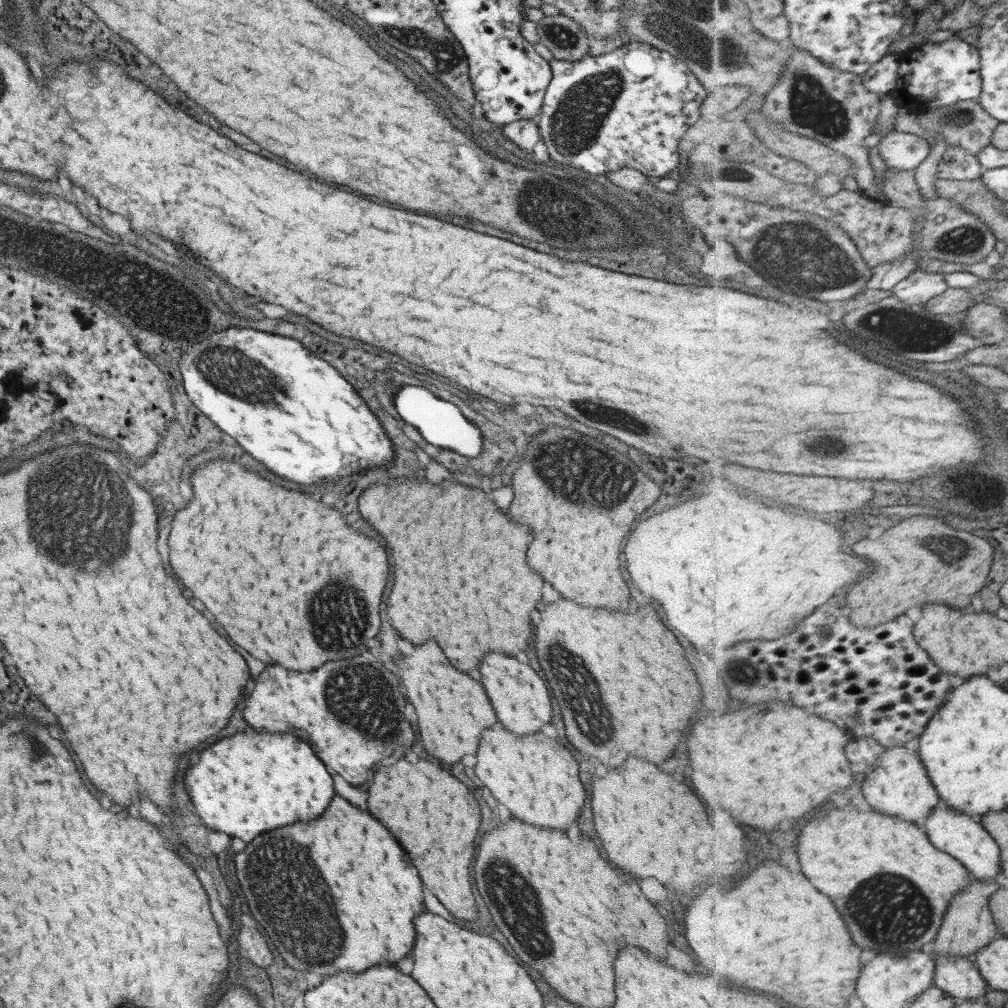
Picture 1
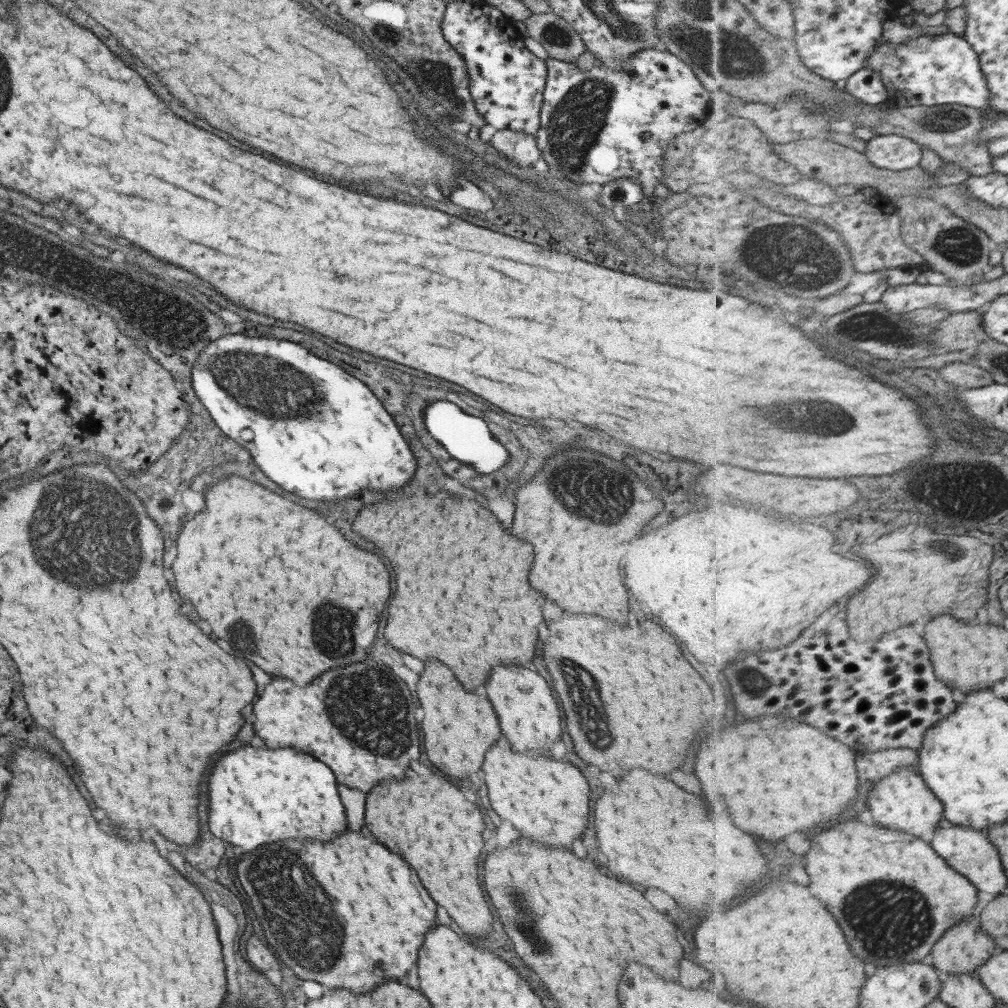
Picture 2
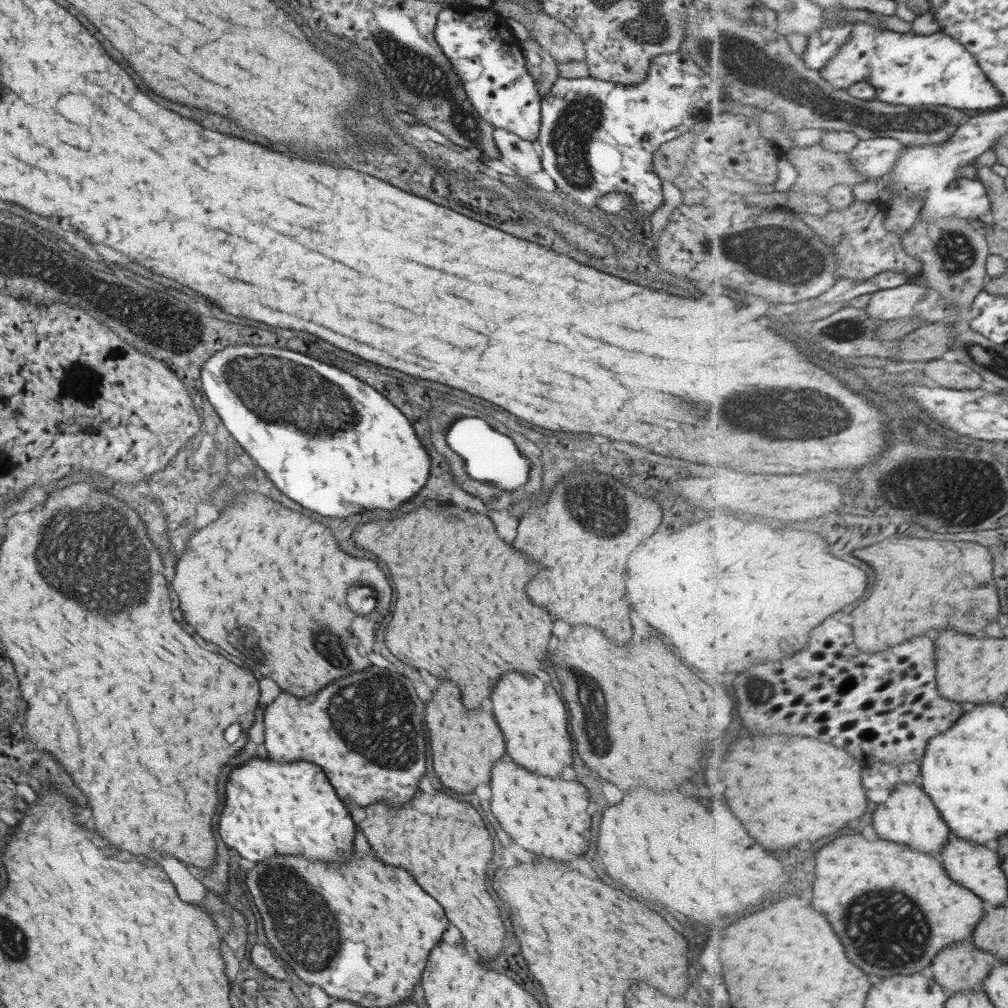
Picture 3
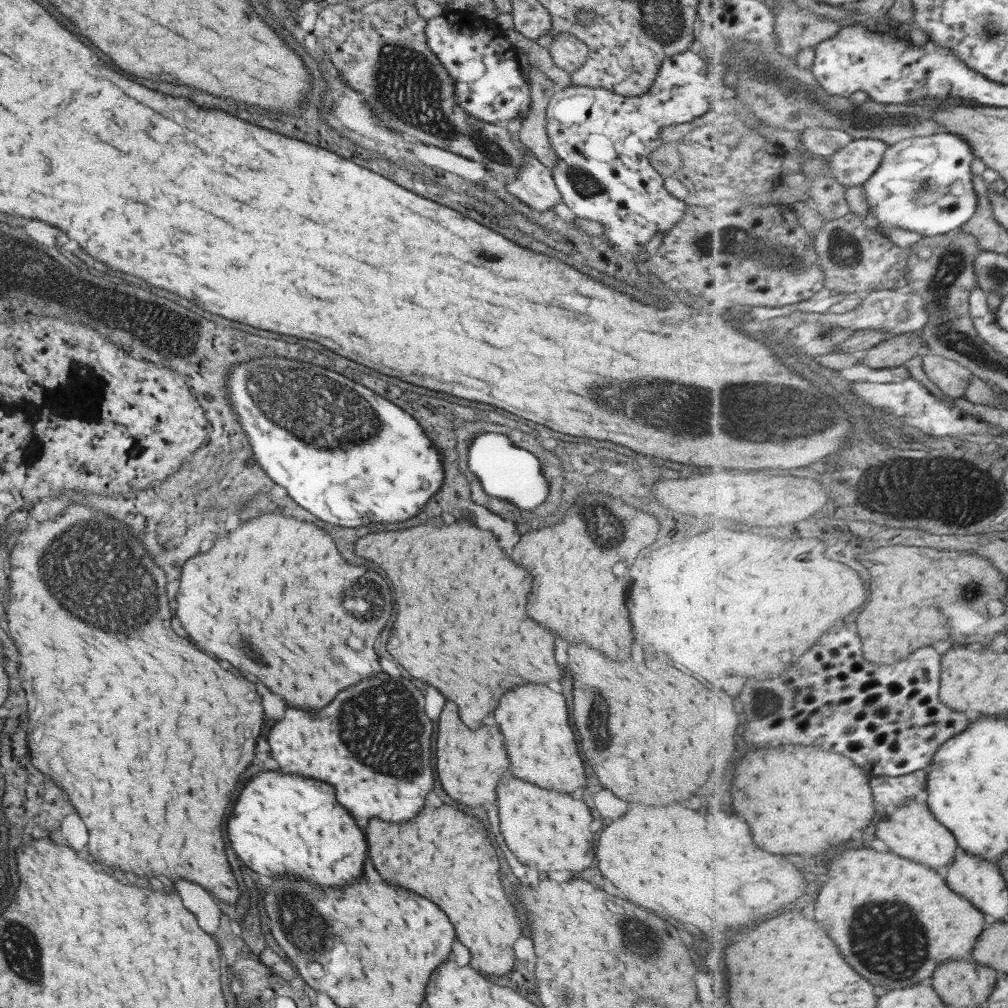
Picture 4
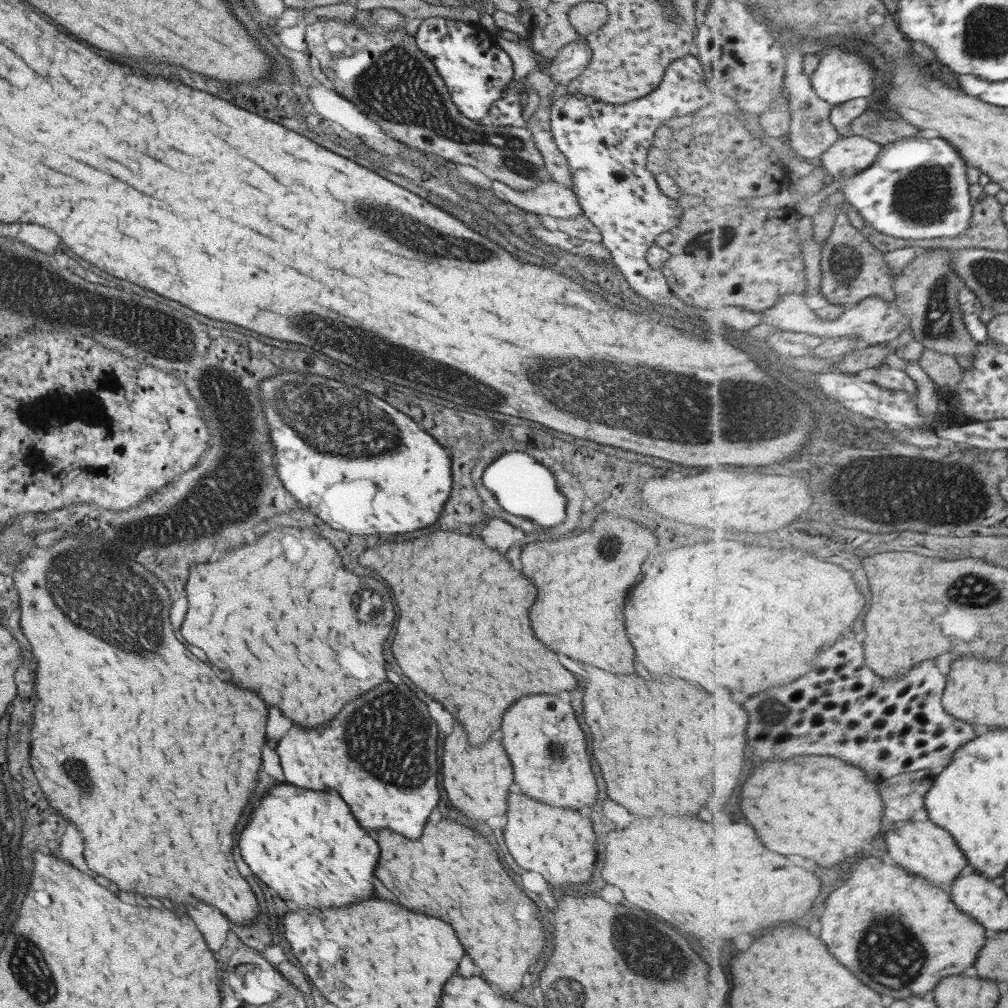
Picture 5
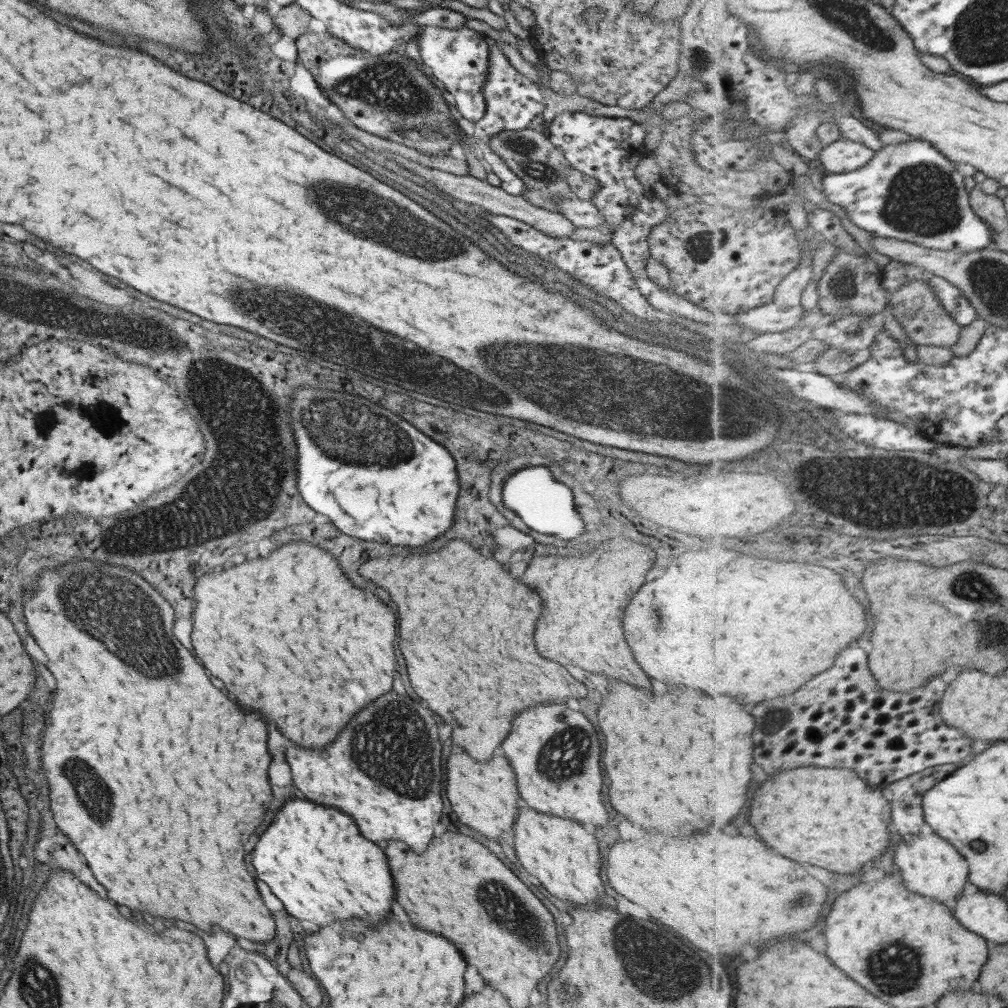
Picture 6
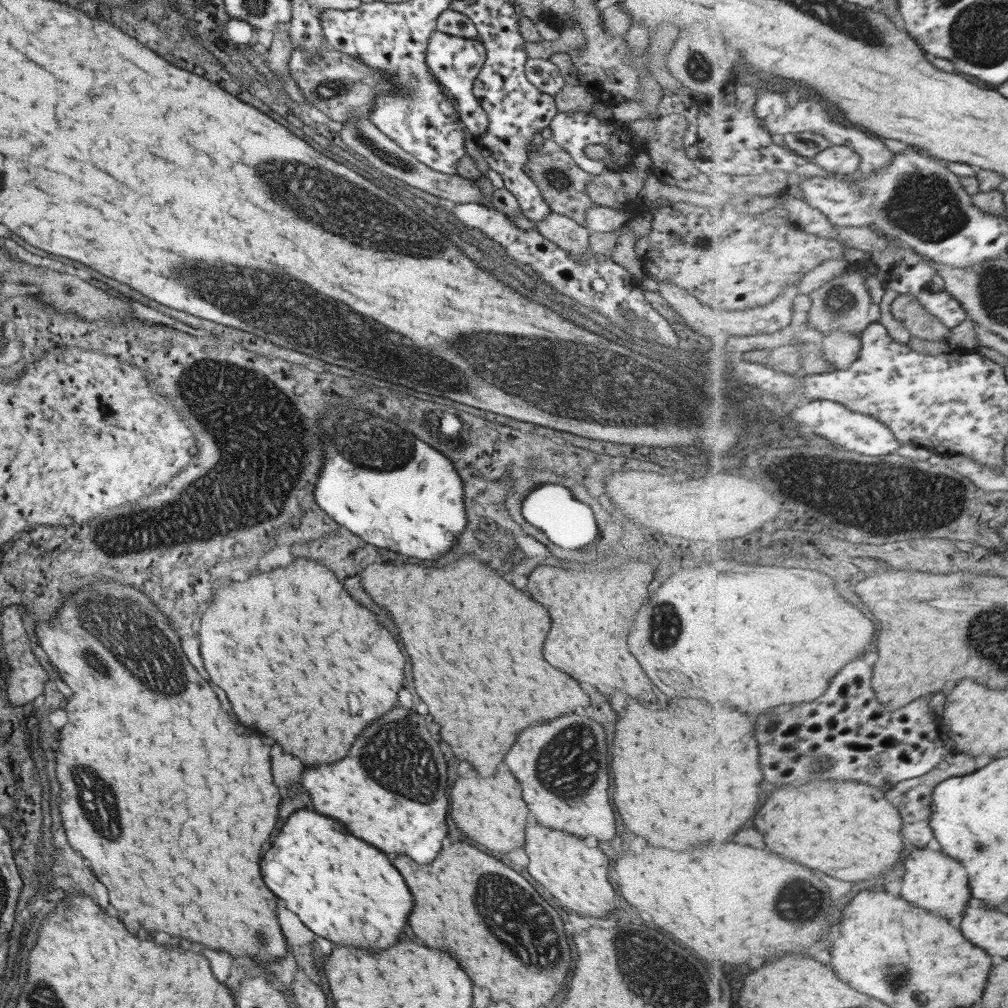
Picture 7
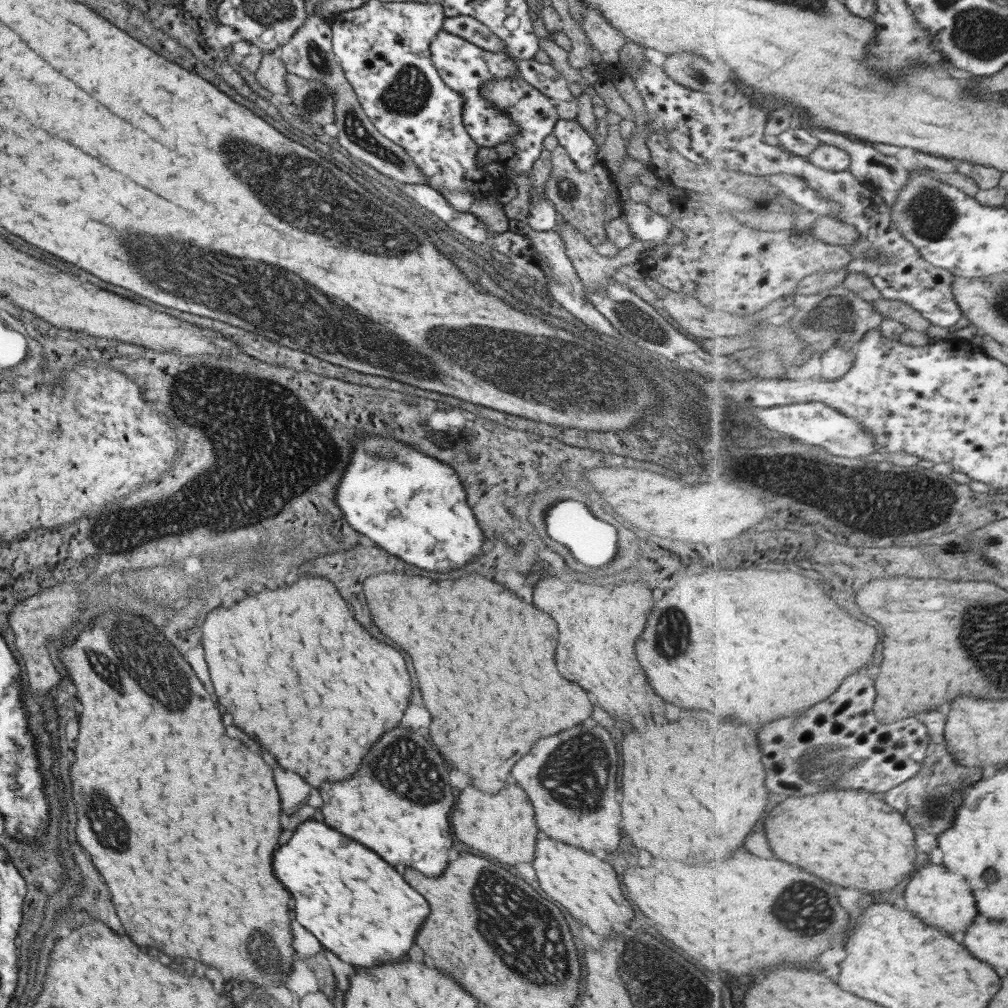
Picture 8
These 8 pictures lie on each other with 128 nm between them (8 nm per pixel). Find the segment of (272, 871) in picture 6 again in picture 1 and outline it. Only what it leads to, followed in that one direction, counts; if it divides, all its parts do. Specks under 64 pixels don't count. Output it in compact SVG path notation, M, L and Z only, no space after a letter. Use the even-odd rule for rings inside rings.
M289 732L251 736L235 734L201 750L199 760L199 764L191 764L185 770L183 784L200 820L213 831L223 832L247 843L266 830L281 828L291 822L315 820L325 812L331 796L335 794L331 786L331 776L315 756L314 750Z

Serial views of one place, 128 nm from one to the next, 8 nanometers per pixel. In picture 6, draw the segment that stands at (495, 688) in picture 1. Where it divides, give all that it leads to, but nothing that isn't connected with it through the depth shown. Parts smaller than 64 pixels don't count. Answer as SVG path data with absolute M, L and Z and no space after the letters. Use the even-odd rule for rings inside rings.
M547 704L547 706L533 706L529 710L523 710L513 722L511 732L501 744L503 756L509 760L509 766L515 772L517 778L517 790L521 800L543 814L550 814L557 818L566 818L575 822L591 822L595 826L603 826L607 822L607 812L601 804L601 768L599 768L599 742L597 732L589 724L589 720L575 710L569 710L565 706Z

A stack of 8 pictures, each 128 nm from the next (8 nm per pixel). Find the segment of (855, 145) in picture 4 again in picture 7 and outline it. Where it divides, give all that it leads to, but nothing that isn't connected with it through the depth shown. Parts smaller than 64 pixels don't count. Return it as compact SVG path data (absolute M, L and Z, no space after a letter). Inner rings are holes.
M831 145L814 156L814 161L835 175L855 175L861 168L862 158L848 146Z

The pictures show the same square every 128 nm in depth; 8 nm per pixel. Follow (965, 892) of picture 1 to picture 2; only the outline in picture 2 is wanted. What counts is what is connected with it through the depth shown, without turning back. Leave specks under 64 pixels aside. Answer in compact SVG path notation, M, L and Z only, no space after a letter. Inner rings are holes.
M968 916L957 926L943 934L943 938L930 952L932 965L941 973L942 980L952 974L976 973L1000 950L991 934L981 929L978 922Z

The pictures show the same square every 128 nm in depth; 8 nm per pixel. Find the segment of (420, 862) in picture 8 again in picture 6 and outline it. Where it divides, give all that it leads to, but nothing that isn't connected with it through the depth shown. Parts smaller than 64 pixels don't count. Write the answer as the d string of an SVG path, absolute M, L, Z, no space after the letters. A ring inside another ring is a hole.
M395 692L383 694L371 706L363 708L337 736L337 740L323 750L287 748L287 764L291 766L292 784L304 798L315 804L324 804L350 816L359 834L379 844L385 840L399 840L411 846L415 854L423 852L433 838L433 828L441 816L439 804L439 740L433 714L421 704Z

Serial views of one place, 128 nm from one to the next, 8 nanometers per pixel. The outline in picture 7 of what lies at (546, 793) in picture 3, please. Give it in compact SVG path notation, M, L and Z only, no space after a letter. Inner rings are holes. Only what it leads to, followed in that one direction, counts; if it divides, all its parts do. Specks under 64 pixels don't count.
M531 824L525 828L524 852L529 860L527 872L563 906L581 916L605 916L613 910L615 890L607 881L607 857L597 847L587 847L583 838L562 830Z

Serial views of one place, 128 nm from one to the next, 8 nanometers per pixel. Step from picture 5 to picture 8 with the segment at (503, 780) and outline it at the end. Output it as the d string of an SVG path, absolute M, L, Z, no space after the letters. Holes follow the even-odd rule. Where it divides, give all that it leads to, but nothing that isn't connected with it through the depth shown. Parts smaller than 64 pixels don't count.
M509 784L495 796L485 796L473 786L467 786L457 798L449 822L459 842L501 864L509 862L507 866L515 866L513 862L532 862L534 859L535 834L540 833L535 828L533 808L517 786Z

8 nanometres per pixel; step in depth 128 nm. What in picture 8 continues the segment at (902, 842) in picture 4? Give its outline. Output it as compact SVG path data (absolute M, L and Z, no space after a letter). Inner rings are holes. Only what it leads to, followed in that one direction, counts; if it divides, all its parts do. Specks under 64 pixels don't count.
M926 863L923 870L912 876L912 879L906 885L903 894L906 906L911 908L911 912L915 912L915 916L919 916L923 922L955 936L959 932L967 932L974 926L976 916L980 914L978 903L975 896L970 892L970 888L966 880L961 876L951 872L944 864Z

